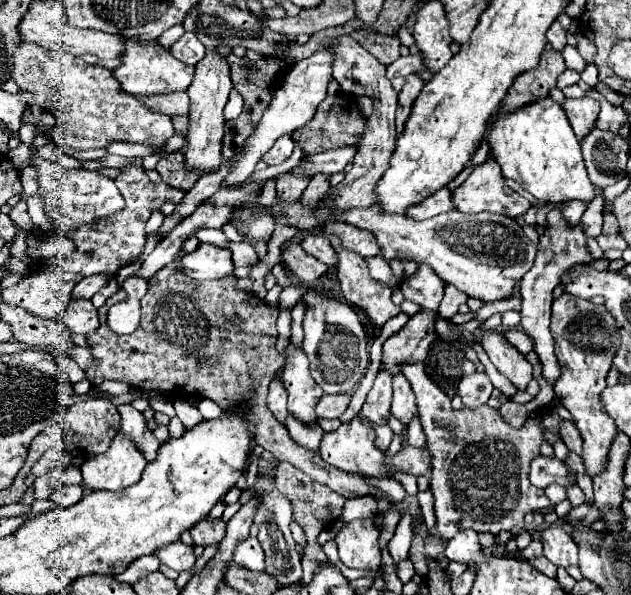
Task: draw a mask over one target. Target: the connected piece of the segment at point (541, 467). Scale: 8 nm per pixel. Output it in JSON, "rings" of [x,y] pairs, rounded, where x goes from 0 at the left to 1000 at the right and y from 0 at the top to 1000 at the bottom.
{"rings":[[[849,770],[840,783],[840,810],[853,820],[865,820],[868,813],[891,813],[891,817],[910,817],[913,810],[903,803],[906,790],[897,776],[884,770]]]}

